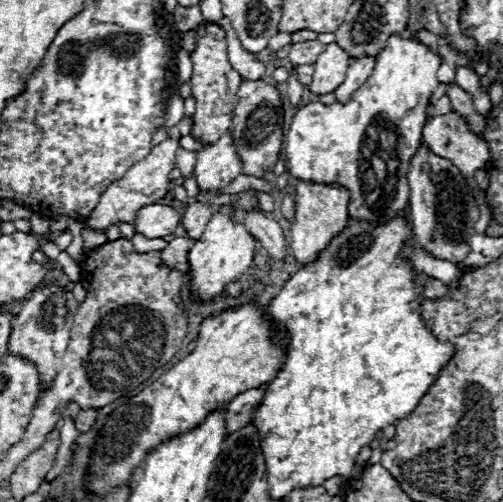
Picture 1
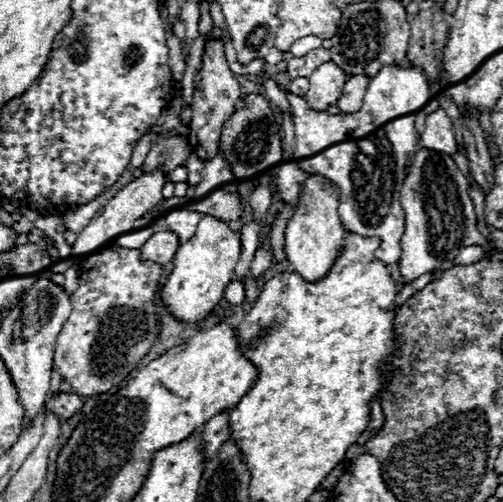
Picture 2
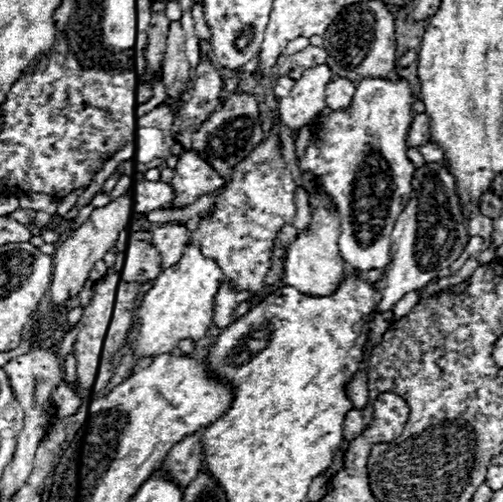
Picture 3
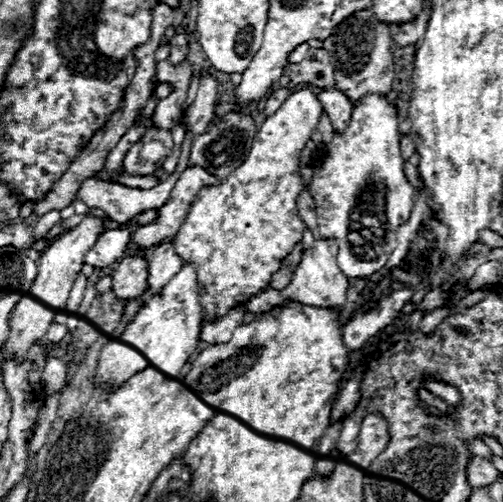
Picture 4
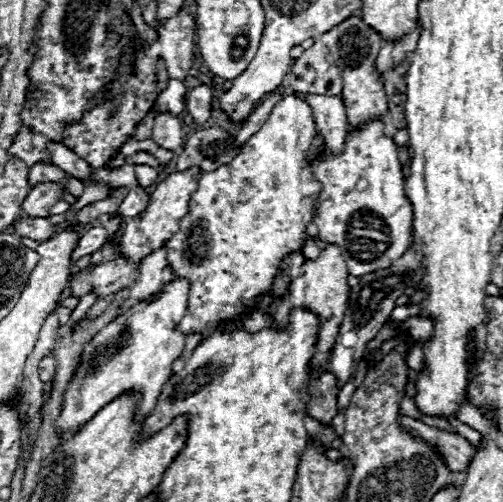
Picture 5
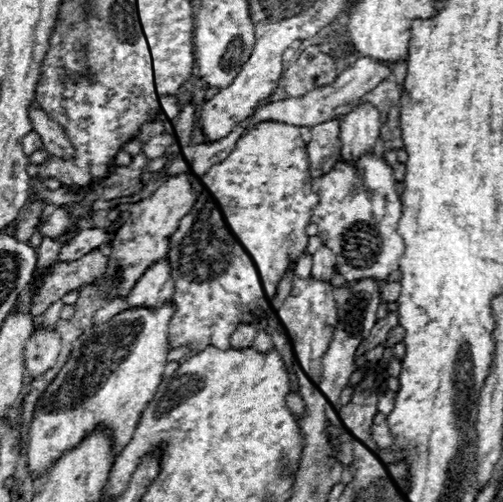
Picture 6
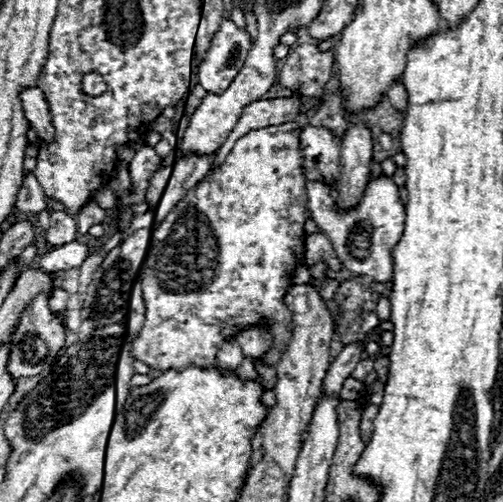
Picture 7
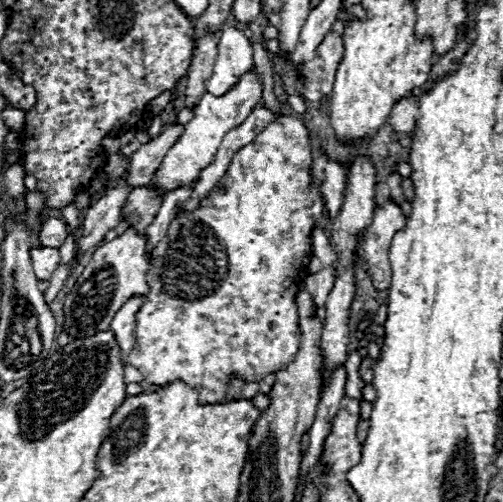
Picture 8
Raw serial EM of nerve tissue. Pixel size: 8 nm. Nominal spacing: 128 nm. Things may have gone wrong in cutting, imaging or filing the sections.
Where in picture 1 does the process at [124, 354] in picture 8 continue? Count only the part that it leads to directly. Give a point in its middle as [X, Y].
[196, 217]

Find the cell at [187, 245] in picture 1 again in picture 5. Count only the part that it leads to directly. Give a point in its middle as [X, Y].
[106, 280]

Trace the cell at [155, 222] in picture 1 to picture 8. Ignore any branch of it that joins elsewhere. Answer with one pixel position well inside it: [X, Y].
[45, 260]

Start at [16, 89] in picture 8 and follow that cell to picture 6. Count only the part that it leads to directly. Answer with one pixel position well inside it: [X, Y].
[56, 143]

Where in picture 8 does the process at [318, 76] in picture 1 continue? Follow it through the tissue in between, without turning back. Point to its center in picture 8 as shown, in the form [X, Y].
[220, 305]

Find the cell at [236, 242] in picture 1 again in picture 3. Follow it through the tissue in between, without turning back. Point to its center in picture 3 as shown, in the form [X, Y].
[180, 308]

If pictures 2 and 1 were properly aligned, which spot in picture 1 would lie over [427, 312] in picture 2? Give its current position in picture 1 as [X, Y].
[429, 316]

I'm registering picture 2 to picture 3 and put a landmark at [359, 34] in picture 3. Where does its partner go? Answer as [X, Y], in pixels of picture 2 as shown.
[366, 40]

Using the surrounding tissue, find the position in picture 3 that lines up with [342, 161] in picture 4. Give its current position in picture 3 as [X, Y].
[340, 158]

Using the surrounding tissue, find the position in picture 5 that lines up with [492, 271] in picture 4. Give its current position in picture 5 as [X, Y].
[494, 266]

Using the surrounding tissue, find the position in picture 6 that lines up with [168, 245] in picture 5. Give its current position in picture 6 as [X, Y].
[176, 241]

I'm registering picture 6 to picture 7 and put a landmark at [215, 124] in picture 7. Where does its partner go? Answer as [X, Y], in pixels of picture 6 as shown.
[215, 128]

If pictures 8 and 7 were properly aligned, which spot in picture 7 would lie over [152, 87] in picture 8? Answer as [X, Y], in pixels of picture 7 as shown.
[157, 88]

